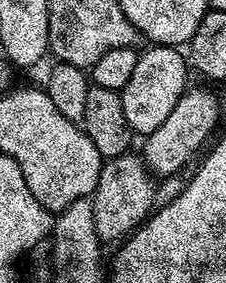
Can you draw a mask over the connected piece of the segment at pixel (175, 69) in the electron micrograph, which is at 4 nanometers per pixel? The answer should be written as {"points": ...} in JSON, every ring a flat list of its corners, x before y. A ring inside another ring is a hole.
{"points":[[152,44,147,48,149,50,145,54,141,53,137,57,134,73,130,80,126,80,124,89,119,91,122,112,126,112,126,124,136,136,150,135,154,128,165,122,166,116,174,112,174,104,178,104,189,85,190,66,185,55,177,47]]}

